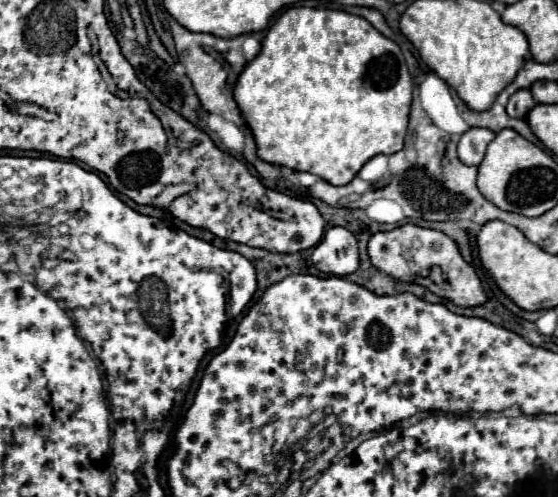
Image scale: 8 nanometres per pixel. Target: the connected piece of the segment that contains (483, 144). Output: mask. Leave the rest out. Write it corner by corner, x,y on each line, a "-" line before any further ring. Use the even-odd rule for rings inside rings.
473,127
461,135
461,141
457,145
457,155
465,165
479,165
485,157
487,145
495,139
495,133
491,129
479,129

